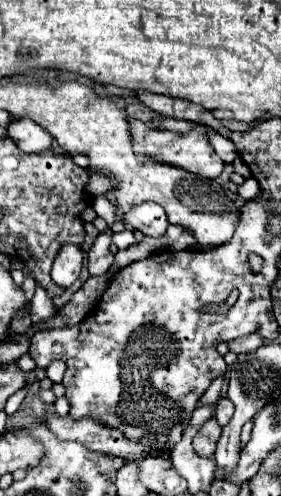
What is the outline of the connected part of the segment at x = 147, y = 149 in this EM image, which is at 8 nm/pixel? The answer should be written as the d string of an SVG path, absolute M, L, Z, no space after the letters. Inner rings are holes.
M127 116L129 120L129 132L133 136L133 152L137 152L137 158L141 162L145 160L157 160L161 164L173 164L177 168L183 168L187 172L193 172L203 178L217 178L223 170L223 160L215 154L213 146L209 146L209 128L201 124L193 124L193 128L187 134L177 134L169 130L151 130L141 120Z

